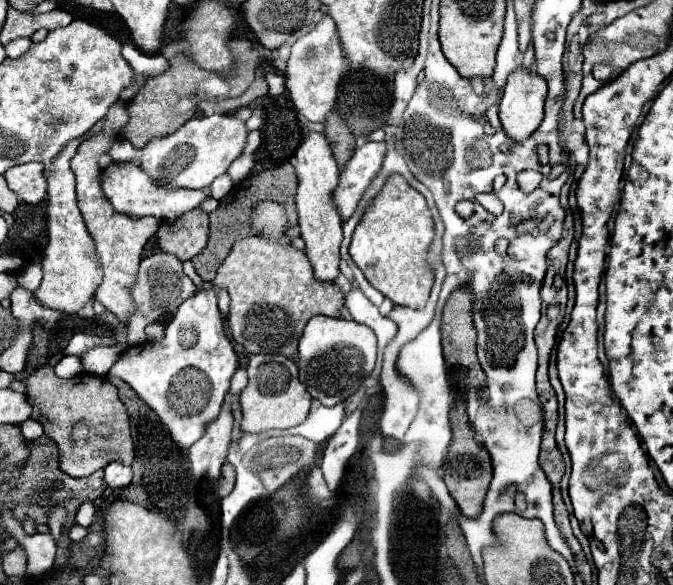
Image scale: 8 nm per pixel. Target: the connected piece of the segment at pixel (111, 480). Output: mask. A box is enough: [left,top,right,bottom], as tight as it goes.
[105,463,131,489]

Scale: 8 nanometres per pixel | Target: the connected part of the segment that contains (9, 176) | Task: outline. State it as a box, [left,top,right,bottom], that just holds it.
[5,163,47,205]

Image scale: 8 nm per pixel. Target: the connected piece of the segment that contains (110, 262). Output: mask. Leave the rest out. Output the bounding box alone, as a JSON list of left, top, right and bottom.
[71,135,159,321]

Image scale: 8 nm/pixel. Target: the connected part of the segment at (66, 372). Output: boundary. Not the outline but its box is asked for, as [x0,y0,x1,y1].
[55,355,79,377]

